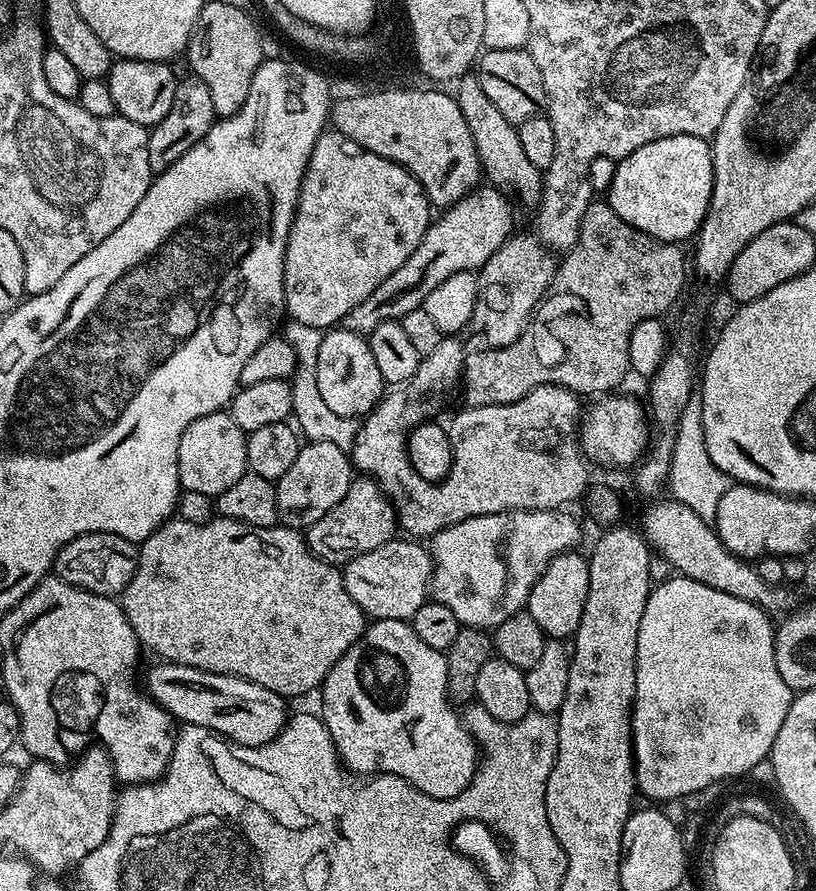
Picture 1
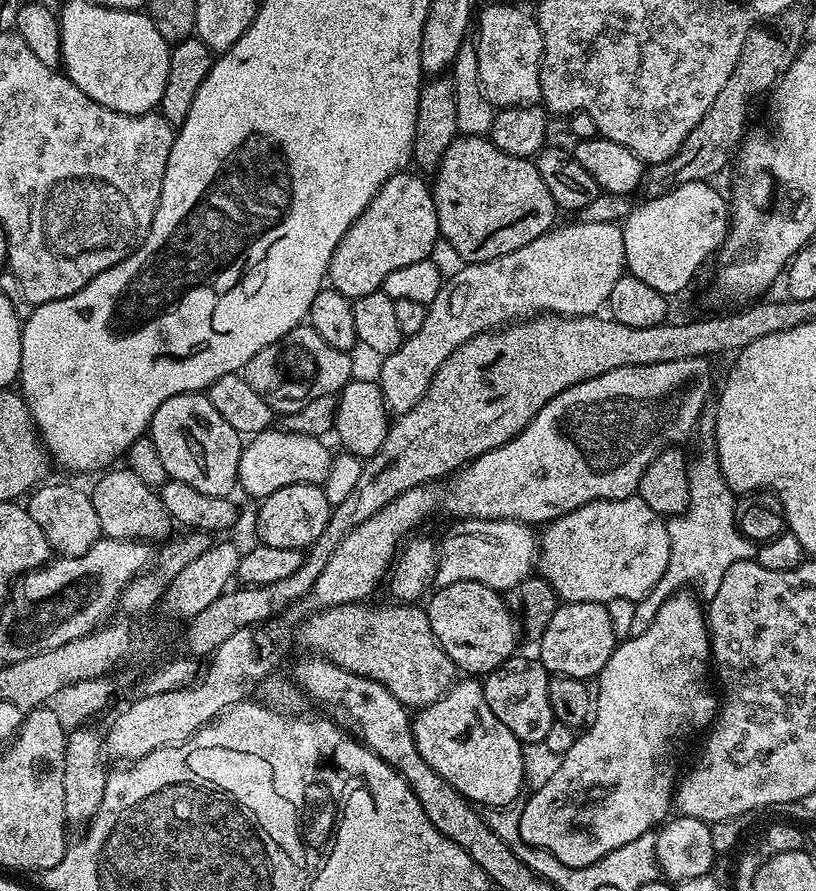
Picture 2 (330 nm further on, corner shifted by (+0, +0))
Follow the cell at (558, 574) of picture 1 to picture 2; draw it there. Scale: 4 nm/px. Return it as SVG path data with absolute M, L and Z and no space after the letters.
M594 602L561 603L554 610L554 618L550 618L550 626L538 641L538 659L549 673L558 676L578 678L585 682L599 677L600 671L606 666L610 654L616 649L618 635L612 625L612 616L603 604Z

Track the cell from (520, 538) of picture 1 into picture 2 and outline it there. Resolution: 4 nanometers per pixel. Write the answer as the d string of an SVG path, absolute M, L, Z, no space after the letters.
M639 495L627 496L621 500L595 500L594 502L590 502L570 514L559 516L557 520L543 525L542 531L538 536L538 574L543 580L550 582L550 586L556 591L557 597L565 604L594 602L595 604L608 606L611 605L611 600L616 599L629 600L629 602L641 600L643 596L650 594L650 590L654 590L658 578L662 578L662 574L666 574L666 566L669 562L670 534L668 533L668 525L665 517L659 516L654 510L650 510L650 506L646 506L646 502L642 502Z

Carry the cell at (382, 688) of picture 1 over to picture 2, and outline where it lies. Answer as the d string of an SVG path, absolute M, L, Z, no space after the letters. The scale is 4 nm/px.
M457 679L442 698L419 709L412 722L412 733L418 754L473 805L485 804L488 810L499 810L521 799L525 745L494 718L494 710L486 706L484 685L479 679Z

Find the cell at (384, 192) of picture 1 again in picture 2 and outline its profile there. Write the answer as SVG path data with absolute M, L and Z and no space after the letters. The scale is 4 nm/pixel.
M408 171L395 172L376 191L376 197L366 206L366 210L362 210L350 230L346 230L342 242L338 242L330 258L327 283L351 301L381 291L386 278L394 274L394 270L429 259L436 240L438 244L441 239L429 181L415 171Z

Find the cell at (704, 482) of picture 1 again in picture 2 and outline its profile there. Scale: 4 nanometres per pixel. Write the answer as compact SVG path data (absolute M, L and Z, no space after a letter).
M715 447L704 448L688 461L688 481L690 498L688 509L667 521L670 534L670 562L666 574L658 578L654 590L641 600L635 601L632 617L628 620L628 632L637 636L645 632L654 622L658 610L677 592L687 589L687 584L696 584L695 591L705 601L712 600L718 594L718 585L734 562L754 560L757 545L745 538L736 525L736 501L732 488L722 478L722 470L716 461Z

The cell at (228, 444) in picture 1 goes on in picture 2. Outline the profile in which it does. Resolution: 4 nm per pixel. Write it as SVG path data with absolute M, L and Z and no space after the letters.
M204 392L174 394L174 398L166 398L166 402L162 402L158 410L154 410L150 435L154 446L158 446L158 454L162 457L162 466L166 466L169 480L186 482L186 486L194 486L194 490L202 494L231 497L232 491L237 491L242 437L234 430L234 426L229 426L222 419L218 410L214 410L214 405Z

